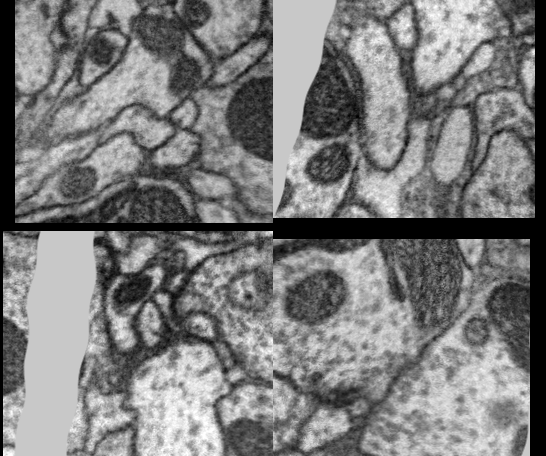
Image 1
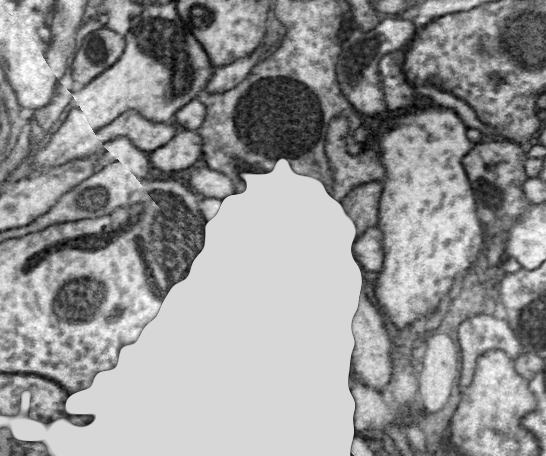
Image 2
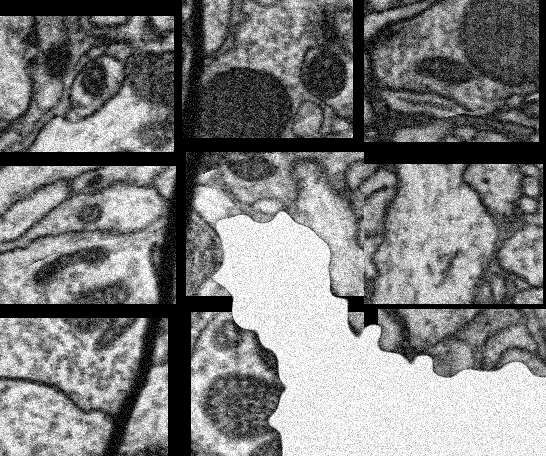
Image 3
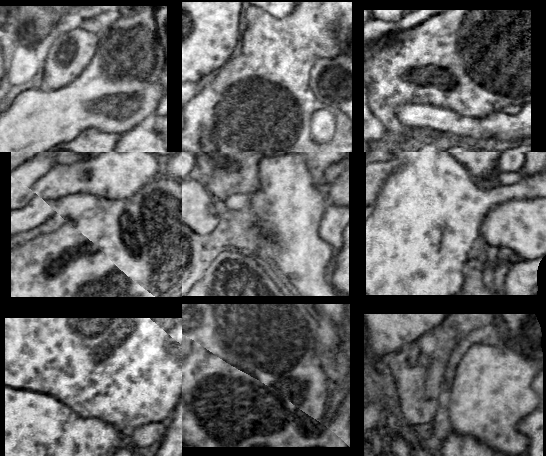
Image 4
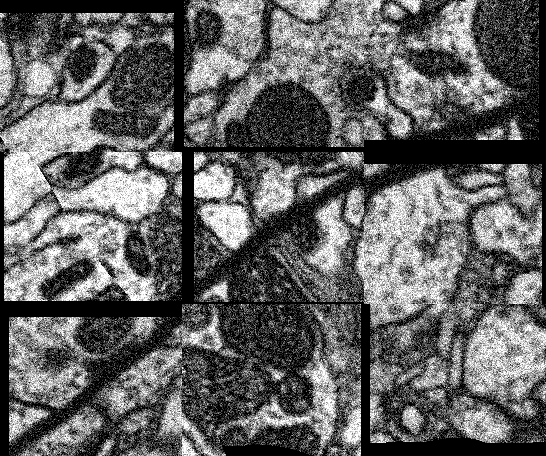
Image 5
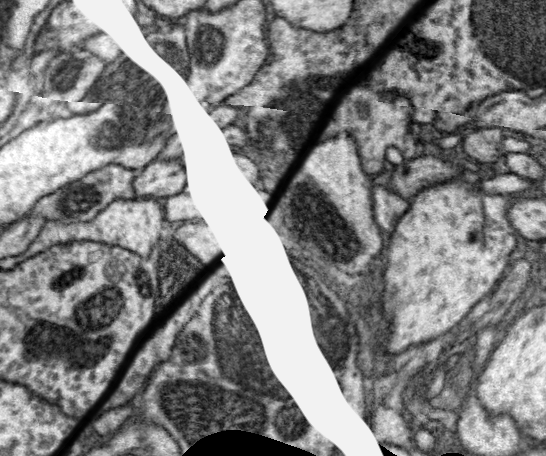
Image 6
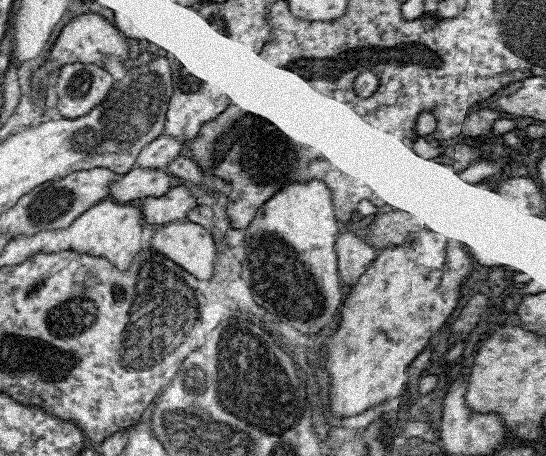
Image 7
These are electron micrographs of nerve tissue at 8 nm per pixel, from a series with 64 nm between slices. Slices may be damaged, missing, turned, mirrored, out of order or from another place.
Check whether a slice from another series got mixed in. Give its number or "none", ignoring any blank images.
none

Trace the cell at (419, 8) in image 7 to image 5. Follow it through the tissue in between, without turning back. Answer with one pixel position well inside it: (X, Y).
(393, 11)

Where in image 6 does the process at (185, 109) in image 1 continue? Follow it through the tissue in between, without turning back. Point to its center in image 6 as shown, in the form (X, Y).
(234, 136)

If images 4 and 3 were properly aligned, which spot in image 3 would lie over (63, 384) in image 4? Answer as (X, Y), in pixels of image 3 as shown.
(61, 375)

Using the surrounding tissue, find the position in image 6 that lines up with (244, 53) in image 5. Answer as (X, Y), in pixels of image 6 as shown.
(247, 64)

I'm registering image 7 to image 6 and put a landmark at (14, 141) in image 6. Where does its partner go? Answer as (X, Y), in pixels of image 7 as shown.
(6, 141)

